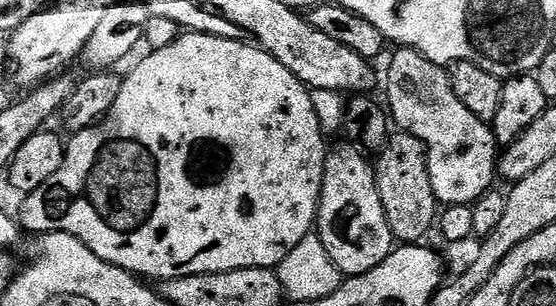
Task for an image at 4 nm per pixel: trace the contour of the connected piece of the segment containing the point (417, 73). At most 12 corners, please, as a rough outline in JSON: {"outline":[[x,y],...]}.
{"outline":[[398,48],[384,97],[443,207],[495,185],[493,129],[447,67]]}

